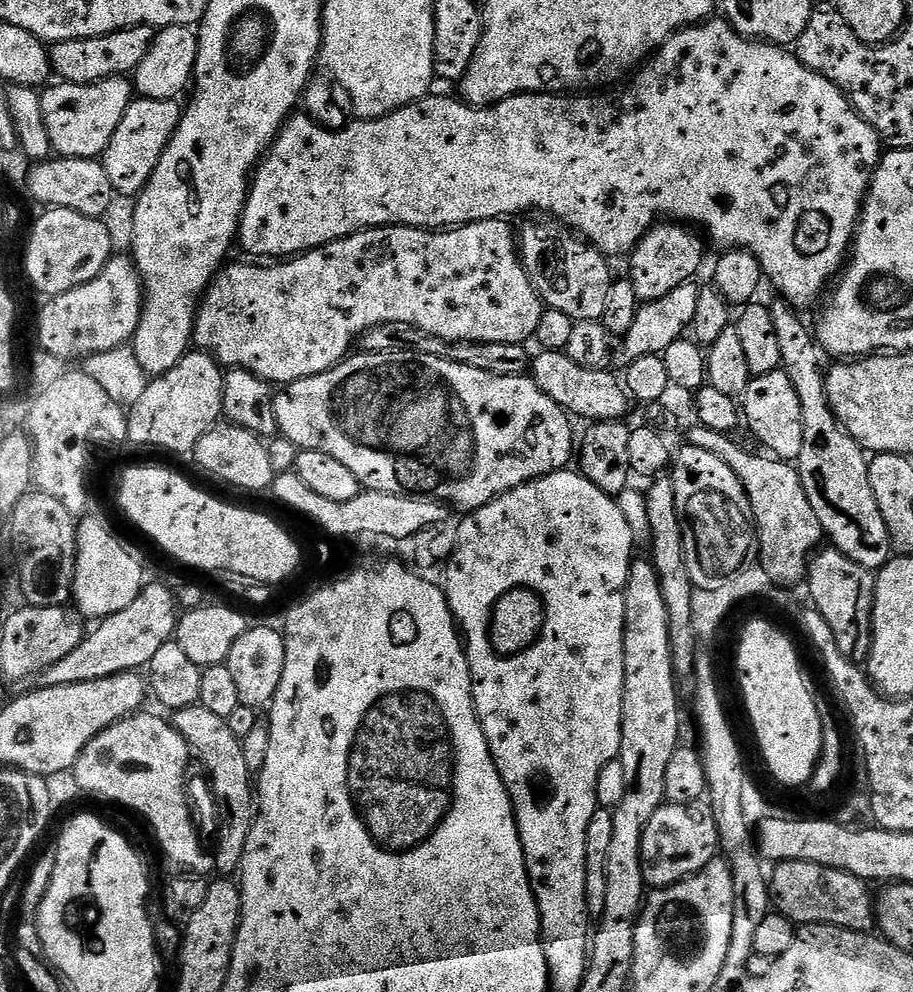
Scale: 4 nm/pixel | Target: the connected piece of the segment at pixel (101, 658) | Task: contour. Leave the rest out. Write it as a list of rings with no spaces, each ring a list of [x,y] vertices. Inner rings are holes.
[[[145,583],[144,589],[122,610],[113,616],[105,616],[87,633],[78,650],[70,650],[62,662],[54,662],[41,672],[38,684],[41,688],[54,686],[78,686],[78,682],[94,682],[98,678],[110,678],[114,674],[147,669],[150,658],[173,639],[178,623],[178,603],[173,589],[164,584]]]

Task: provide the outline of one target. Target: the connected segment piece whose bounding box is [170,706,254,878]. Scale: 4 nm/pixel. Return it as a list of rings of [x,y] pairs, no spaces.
[[[201,708],[175,709],[170,723],[182,734],[193,753],[200,755],[202,763],[212,775],[212,788],[220,799],[224,811],[224,829],[220,832],[220,845],[216,848],[216,868],[221,877],[228,878],[239,873],[244,849],[248,846],[248,834],[252,831],[254,819],[254,773],[247,768],[241,737],[231,732],[230,723],[225,717],[210,714]]]

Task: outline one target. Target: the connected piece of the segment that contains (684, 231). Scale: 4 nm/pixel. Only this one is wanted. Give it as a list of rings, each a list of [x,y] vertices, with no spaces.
[[[664,222],[644,233],[643,240],[636,245],[630,256],[630,281],[637,301],[664,300],[678,286],[693,279],[692,275],[699,270],[700,263],[704,260],[705,244],[705,241],[695,234],[697,235],[691,227],[680,222]]]

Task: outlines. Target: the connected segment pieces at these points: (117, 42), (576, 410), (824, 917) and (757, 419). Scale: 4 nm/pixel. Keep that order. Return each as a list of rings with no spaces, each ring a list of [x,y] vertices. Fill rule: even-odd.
[[[127,28],[98,38],[67,40],[50,48],[53,73],[70,84],[96,84],[111,76],[128,76],[135,73],[146,50],[152,45],[154,32],[150,28]]]
[[[565,351],[539,353],[541,356],[531,361],[530,376],[559,408],[573,417],[581,416],[585,422],[623,421],[628,412],[630,397],[621,381],[616,380],[608,370],[586,369],[574,362]]]
[[[782,860],[770,872],[770,900],[775,911],[797,926],[806,924],[829,924],[839,928],[849,928],[852,932],[871,933],[874,928],[874,896],[868,893],[869,885],[851,876],[849,872],[818,866],[814,862],[801,860]]]
[[[777,370],[765,376],[752,376],[742,393],[742,416],[746,421],[746,428],[748,424],[749,430],[769,448],[765,449],[773,457],[789,462],[799,457],[804,445],[804,414],[798,390],[794,390],[794,382],[790,382],[787,371]]]

